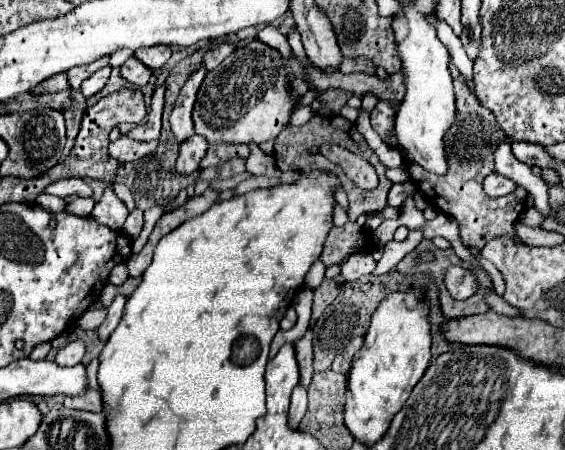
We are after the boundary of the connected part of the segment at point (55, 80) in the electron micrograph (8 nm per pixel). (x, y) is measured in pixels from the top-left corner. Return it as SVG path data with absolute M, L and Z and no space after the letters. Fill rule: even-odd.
M60 73L60 75L52 75L48 77L44 83L40 83L38 87L34 87L34 93L56 93L56 91L66 91L70 89L70 83L68 83L68 75L66 73Z

